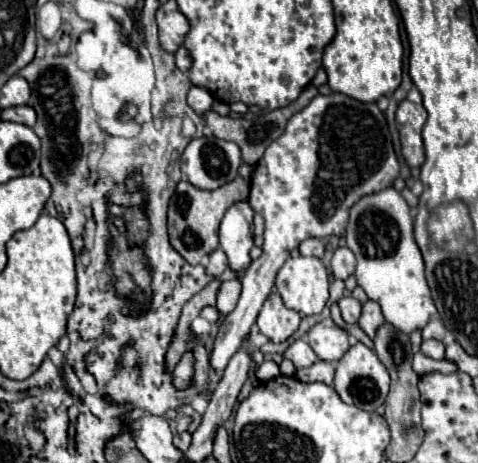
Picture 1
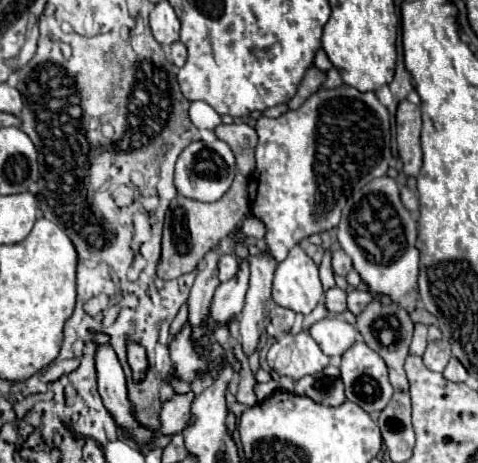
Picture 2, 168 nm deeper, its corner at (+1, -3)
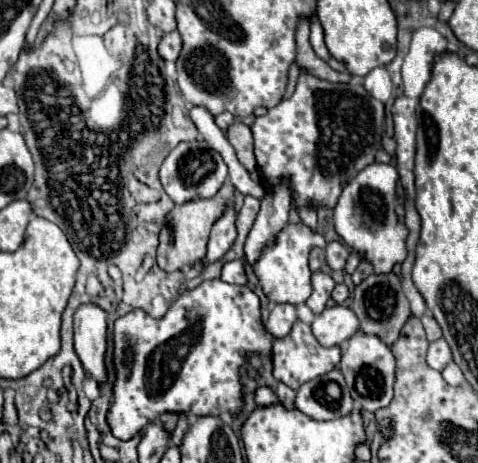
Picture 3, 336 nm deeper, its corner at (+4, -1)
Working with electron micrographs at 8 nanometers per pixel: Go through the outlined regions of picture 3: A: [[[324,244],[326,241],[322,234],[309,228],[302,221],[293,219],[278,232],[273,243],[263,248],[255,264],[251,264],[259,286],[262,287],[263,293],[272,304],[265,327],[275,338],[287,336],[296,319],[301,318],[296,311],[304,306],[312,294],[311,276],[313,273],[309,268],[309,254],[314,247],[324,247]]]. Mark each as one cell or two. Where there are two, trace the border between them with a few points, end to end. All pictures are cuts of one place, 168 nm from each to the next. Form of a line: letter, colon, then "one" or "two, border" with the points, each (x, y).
A: two, border (272, 304), (275, 302), (288, 302), (299, 306)

